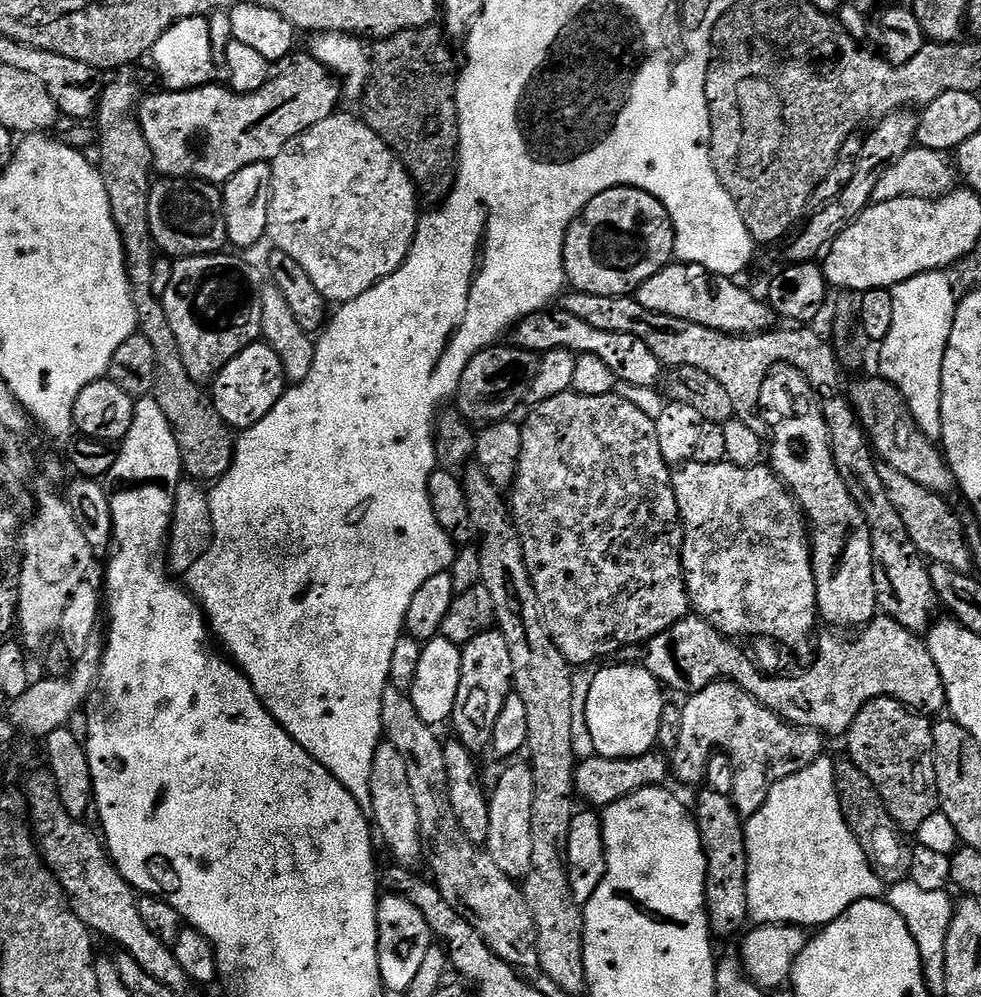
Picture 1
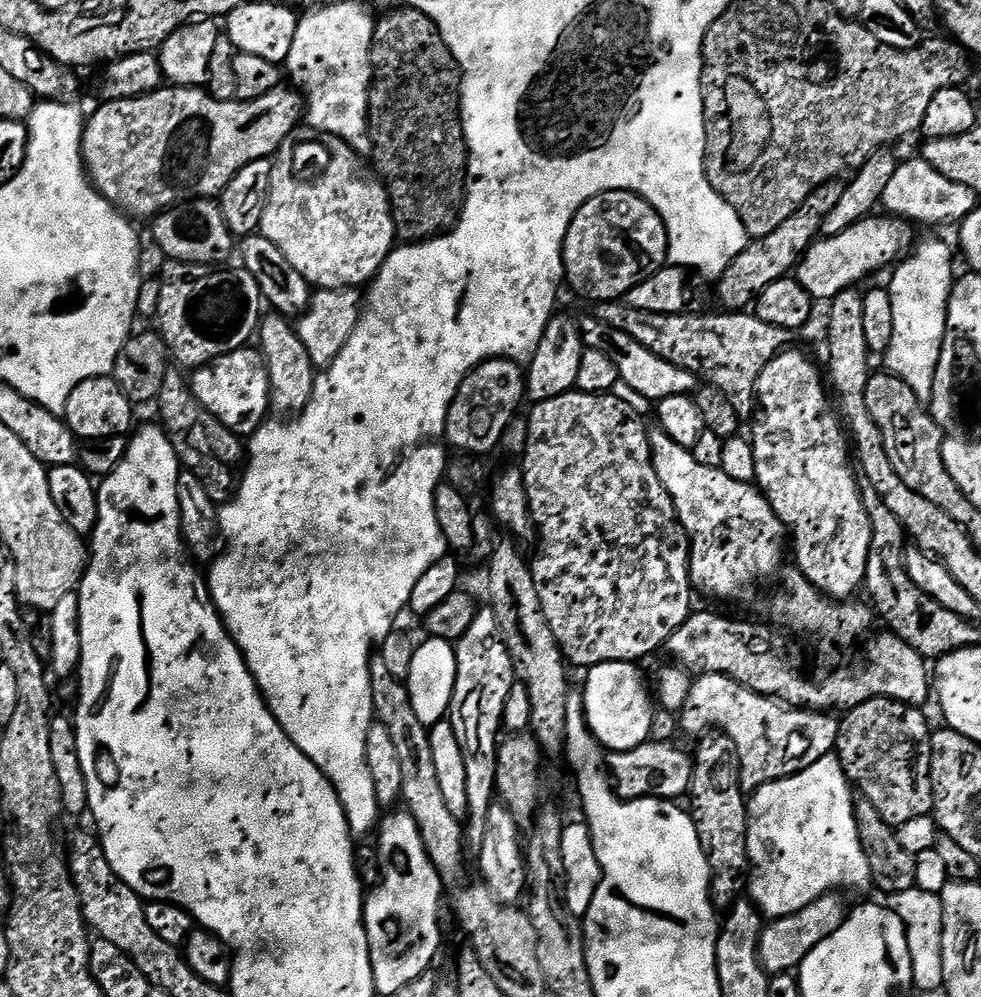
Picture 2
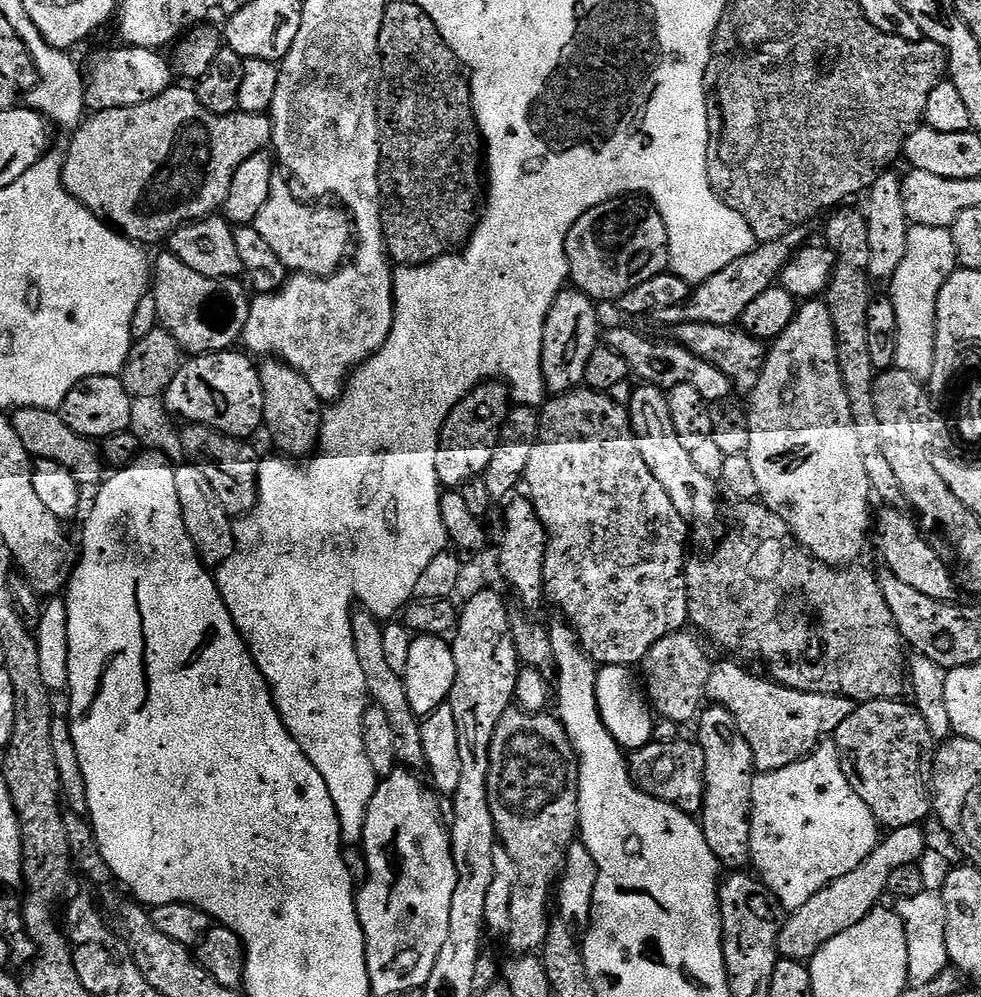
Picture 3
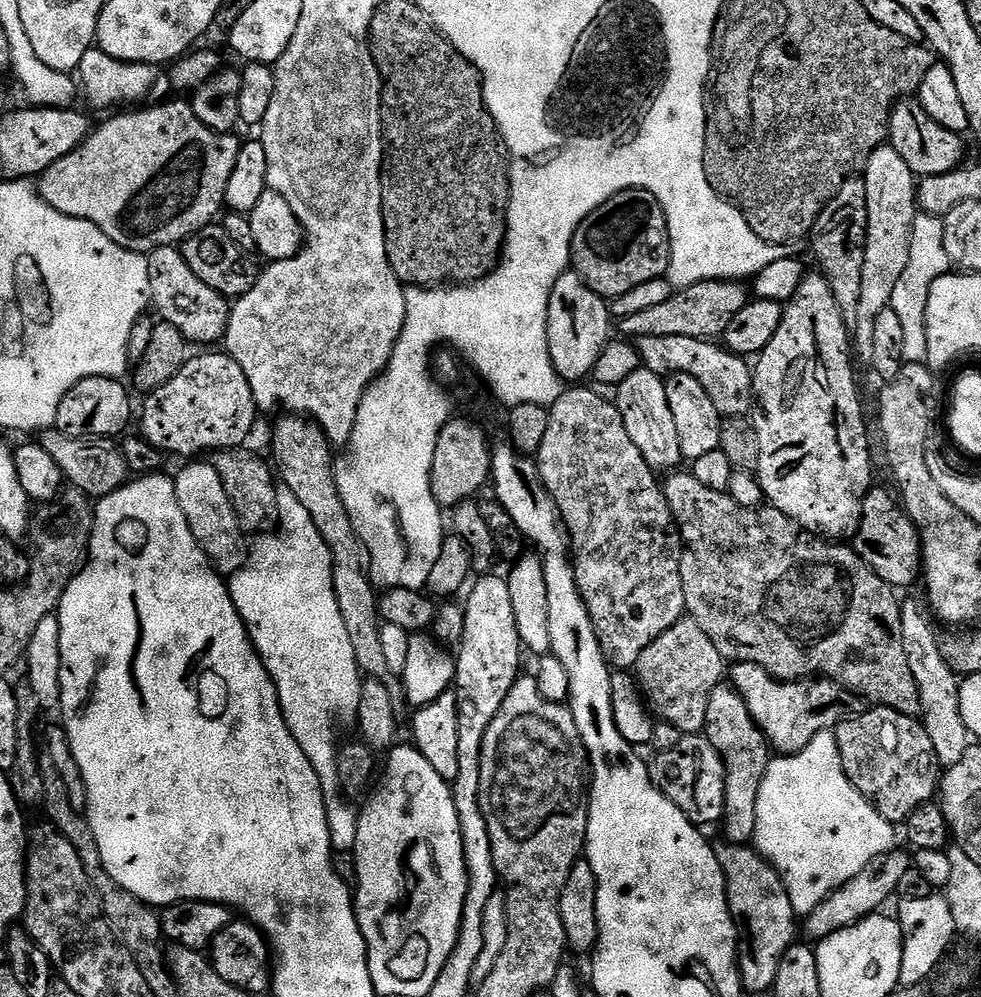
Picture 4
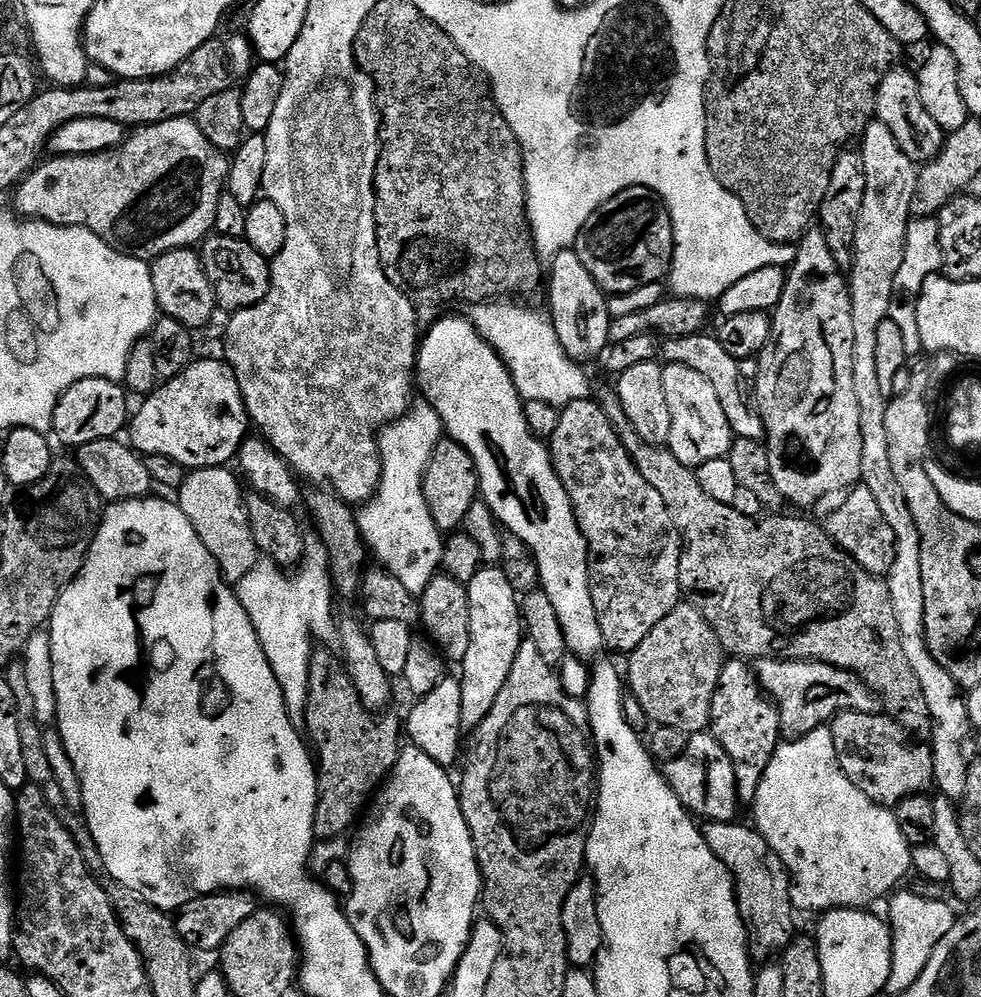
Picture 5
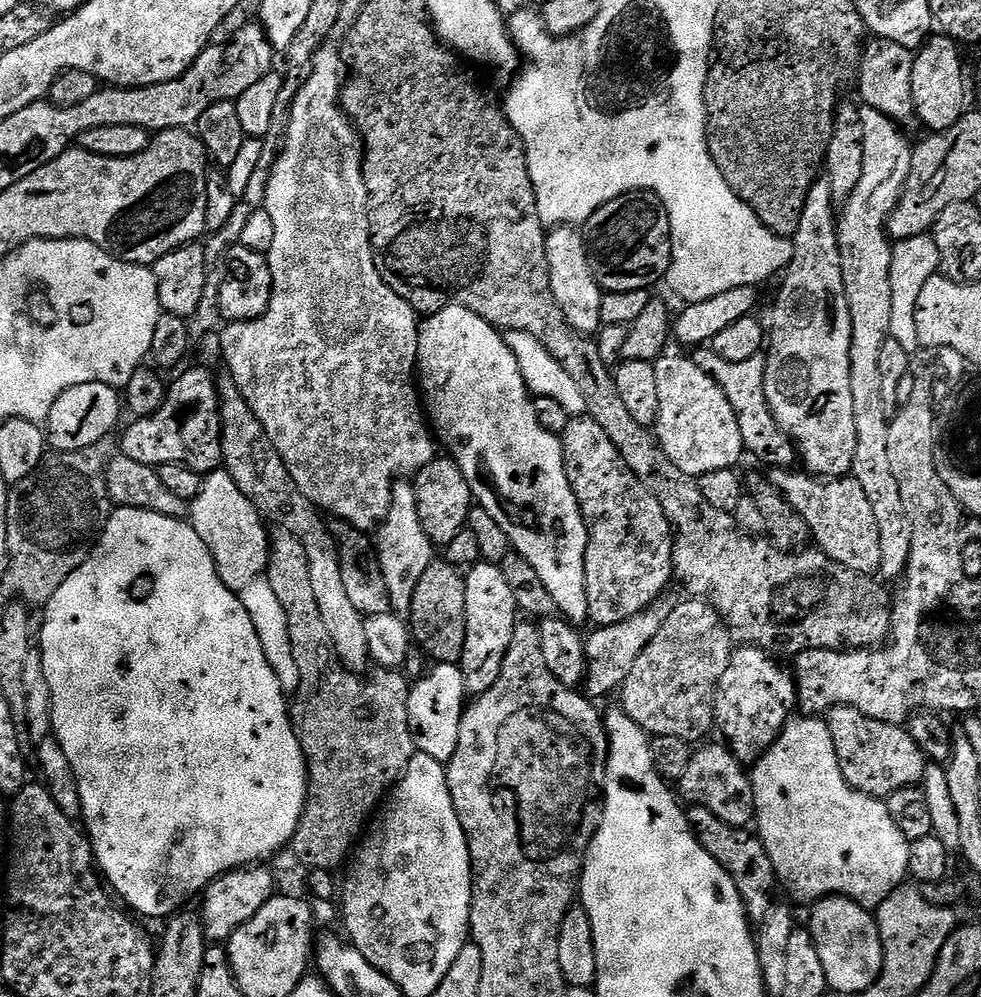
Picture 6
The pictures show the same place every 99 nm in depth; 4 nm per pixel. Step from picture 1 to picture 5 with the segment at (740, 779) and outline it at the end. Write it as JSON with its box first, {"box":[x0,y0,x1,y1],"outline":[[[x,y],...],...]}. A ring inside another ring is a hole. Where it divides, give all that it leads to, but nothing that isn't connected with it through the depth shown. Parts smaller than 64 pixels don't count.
{"box":[754,656,882,737],"outline":[[[765,656],[755,661],[754,671],[760,687],[772,697],[780,711],[780,730],[785,737],[805,736],[825,727],[841,712],[879,713],[882,705],[876,695],[854,675],[817,660],[778,660]]]}

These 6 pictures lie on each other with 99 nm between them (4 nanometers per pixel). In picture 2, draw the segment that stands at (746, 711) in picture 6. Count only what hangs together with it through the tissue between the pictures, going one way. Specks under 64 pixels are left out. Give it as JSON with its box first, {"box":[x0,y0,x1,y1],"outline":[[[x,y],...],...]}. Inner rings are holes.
{"box":[688,731,750,910],"outline":[[[710,731],[695,741],[694,763],[692,766],[692,785],[688,787],[688,796],[692,800],[690,815],[698,830],[706,862],[712,871],[712,902],[717,909],[727,910],[745,895],[750,884],[750,865],[748,863],[748,800],[740,787],[740,759],[736,747],[725,732]]]}

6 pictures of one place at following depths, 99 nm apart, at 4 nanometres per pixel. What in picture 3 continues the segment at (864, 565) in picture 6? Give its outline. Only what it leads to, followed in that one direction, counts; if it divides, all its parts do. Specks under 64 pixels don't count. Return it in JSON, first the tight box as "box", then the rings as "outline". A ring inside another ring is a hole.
{"box":[874,506,957,602],"outline":[[[884,506],[874,516],[874,548],[884,559],[883,567],[894,574],[894,578],[906,582],[913,590],[926,594],[926,598],[934,598],[945,602],[957,599],[956,580],[950,569],[944,565],[944,560],[928,545],[926,537],[920,533],[920,528],[911,520],[913,517],[907,511],[896,506]]]}

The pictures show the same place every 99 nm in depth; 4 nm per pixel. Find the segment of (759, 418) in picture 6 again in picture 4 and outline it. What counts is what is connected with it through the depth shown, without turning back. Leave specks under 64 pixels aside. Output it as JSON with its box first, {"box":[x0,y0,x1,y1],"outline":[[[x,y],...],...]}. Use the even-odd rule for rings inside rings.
{"box":[635,337,756,418],"outline":[[[642,337],[635,341],[636,349],[640,355],[640,363],[643,367],[649,368],[654,374],[662,377],[676,376],[679,372],[690,374],[690,378],[698,378],[702,382],[702,390],[714,398],[714,406],[718,406],[721,417],[724,418],[744,418],[749,415],[748,411],[753,411],[754,397],[756,391],[752,385],[753,365],[743,356],[735,356],[727,348],[711,339],[699,340],[690,337]]]}

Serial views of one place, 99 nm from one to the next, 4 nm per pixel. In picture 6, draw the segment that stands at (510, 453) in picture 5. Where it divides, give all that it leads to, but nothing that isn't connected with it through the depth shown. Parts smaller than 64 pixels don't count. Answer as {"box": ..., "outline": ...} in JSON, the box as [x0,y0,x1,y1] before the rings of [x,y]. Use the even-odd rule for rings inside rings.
{"box":[416,306,588,626],"outline":[[[459,306],[443,308],[440,312],[433,312],[427,317],[428,321],[420,324],[418,334],[418,354],[416,355],[416,371],[418,373],[418,391],[422,397],[422,407],[430,421],[431,431],[439,441],[447,455],[466,474],[466,482],[472,491],[473,501],[506,530],[509,545],[520,553],[526,562],[538,570],[538,578],[542,578],[542,586],[550,590],[550,598],[554,598],[556,612],[573,626],[580,626],[588,620],[588,603],[586,602],[586,550],[588,549],[588,531],[578,506],[578,498],[574,498],[574,490],[570,486],[570,478],[566,474],[564,465],[564,447],[560,444],[560,436],[555,432],[548,432],[540,421],[540,415],[535,412],[533,397],[530,395],[526,382],[518,370],[518,358],[510,350],[507,339],[491,324],[486,323],[478,314]]]}

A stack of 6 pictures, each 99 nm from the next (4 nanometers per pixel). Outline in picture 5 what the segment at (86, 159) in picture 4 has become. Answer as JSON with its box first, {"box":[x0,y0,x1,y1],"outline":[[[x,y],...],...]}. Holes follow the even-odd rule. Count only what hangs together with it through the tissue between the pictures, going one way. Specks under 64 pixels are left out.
{"box":[15,116,229,261],"outline":[[[179,116],[178,118],[170,118],[166,122],[158,122],[157,124],[148,124],[144,128],[135,129],[122,143],[116,148],[111,148],[105,152],[98,154],[90,154],[89,156],[57,156],[53,155],[52,160],[45,159],[36,165],[23,180],[20,181],[15,189],[16,205],[15,211],[24,218],[35,218],[44,220],[48,224],[57,224],[58,226],[66,226],[67,228],[85,228],[94,234],[98,234],[98,238],[102,238],[102,242],[106,242],[114,250],[125,252],[127,256],[133,256],[139,260],[153,261],[157,256],[166,254],[170,250],[178,250],[179,248],[192,248],[199,245],[214,229],[214,210],[218,210],[218,198],[225,195],[226,181],[228,179],[229,157],[225,153],[216,149],[211,144],[206,135],[202,134],[195,119],[192,116]]]}

